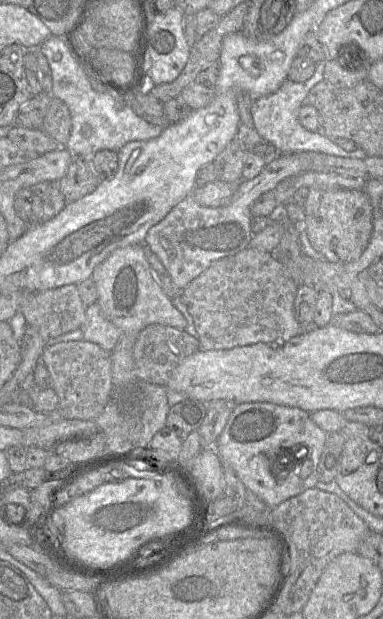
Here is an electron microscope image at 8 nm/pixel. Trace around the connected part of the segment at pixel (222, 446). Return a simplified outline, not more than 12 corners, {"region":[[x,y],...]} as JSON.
{"region":[[236,405],[214,449],[271,508],[316,486],[327,432]]}

